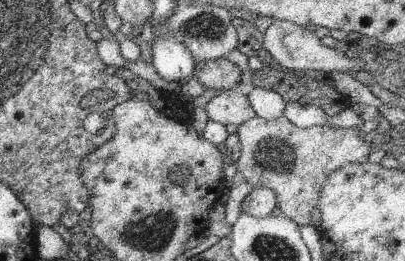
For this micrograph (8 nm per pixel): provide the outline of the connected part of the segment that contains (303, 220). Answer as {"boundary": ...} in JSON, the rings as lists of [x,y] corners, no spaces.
{"boundary":[[[286,116],[276,118],[273,120],[266,120],[264,118],[255,117],[250,118],[244,122],[246,126],[238,126],[238,158],[234,163],[244,164],[244,170],[248,168],[248,164],[254,164],[254,172],[276,172],[282,178],[280,184],[280,196],[277,196],[277,207],[282,211],[282,215],[294,220],[298,226],[311,225],[311,212],[318,206],[320,202],[320,194],[328,176],[338,170],[344,168],[346,165],[364,164],[370,152],[370,144],[366,144],[362,140],[362,136],[366,132],[362,132],[360,126],[352,128],[332,128],[328,125],[317,125],[311,128],[302,129],[295,126]]]}

